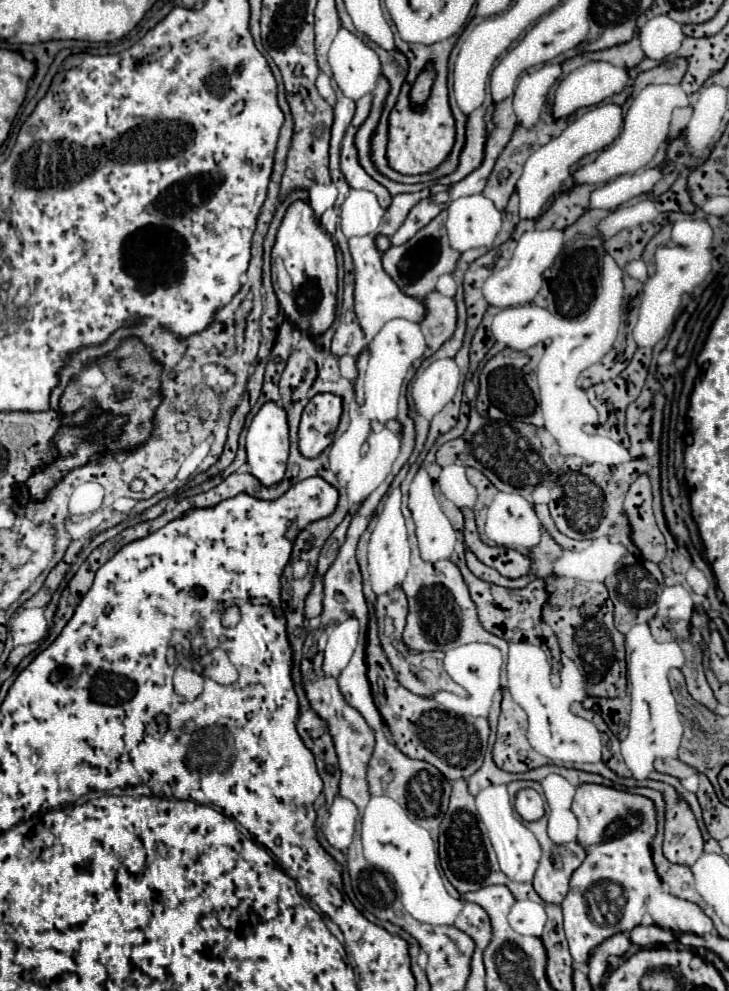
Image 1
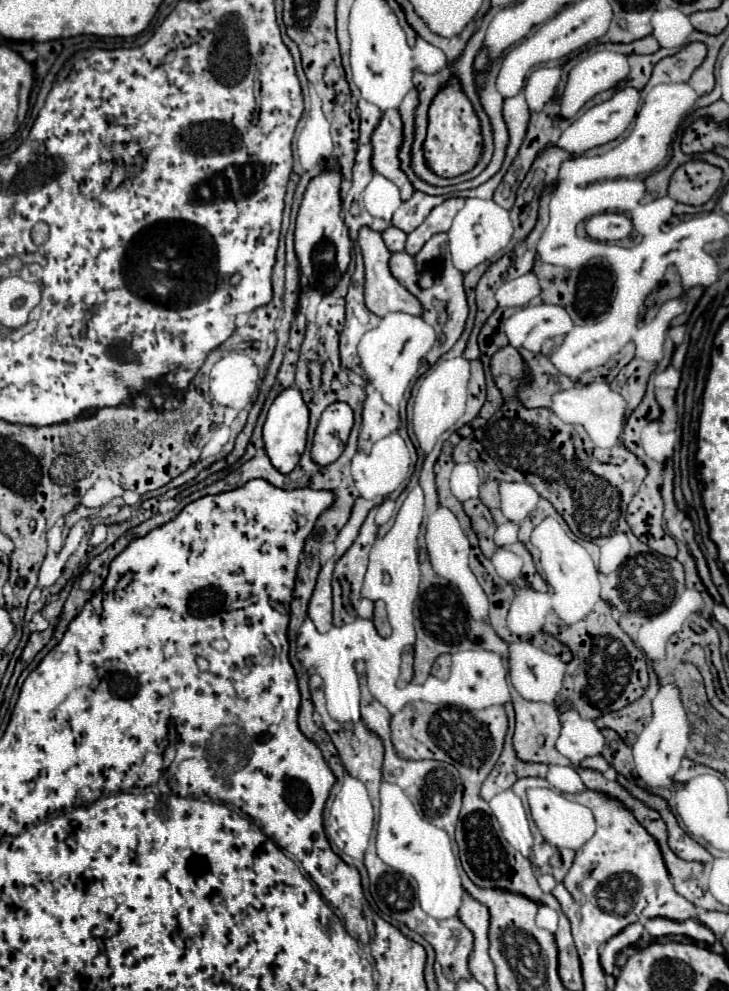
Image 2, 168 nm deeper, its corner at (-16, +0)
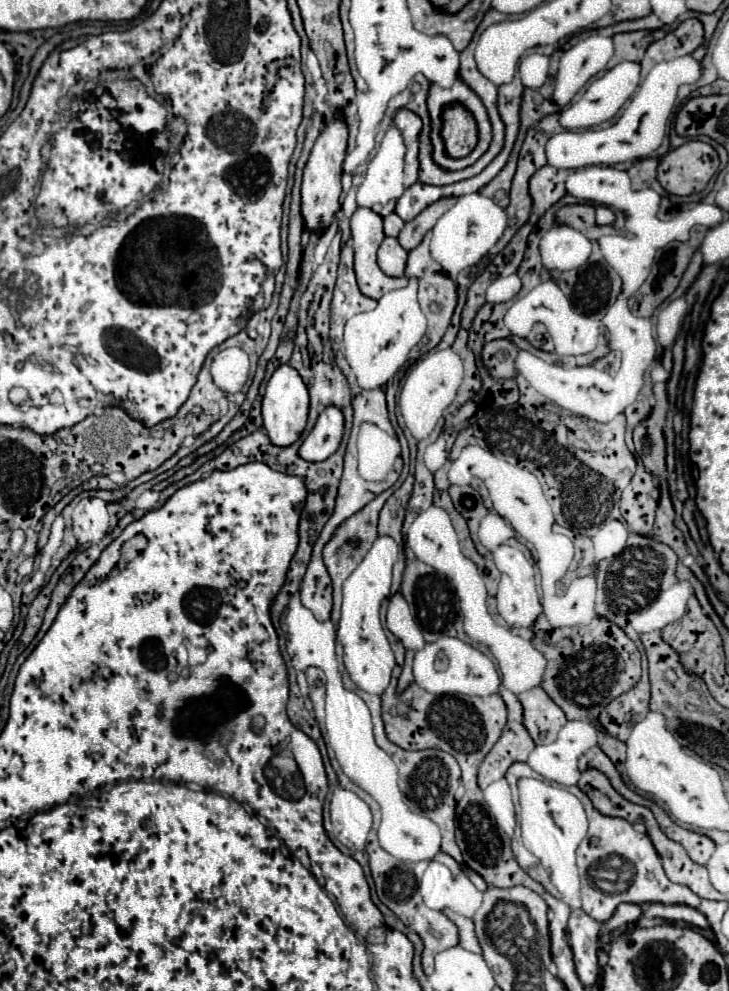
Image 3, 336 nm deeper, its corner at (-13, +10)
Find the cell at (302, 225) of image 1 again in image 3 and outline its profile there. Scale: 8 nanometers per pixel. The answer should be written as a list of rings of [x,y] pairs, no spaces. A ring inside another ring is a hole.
[[[333,114],[333,120],[321,130],[319,138],[315,140],[315,146],[311,150],[311,156],[307,160],[307,166],[303,170],[303,188],[301,188],[301,212],[305,218],[305,228],[317,234],[323,234],[327,226],[333,222],[335,210],[339,210],[341,202],[341,164],[345,160],[347,150],[347,124]]]

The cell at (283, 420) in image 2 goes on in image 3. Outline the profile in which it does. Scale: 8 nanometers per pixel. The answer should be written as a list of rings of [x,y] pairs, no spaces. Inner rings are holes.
[[[289,364],[277,366],[271,380],[267,382],[267,390],[263,396],[263,426],[265,426],[271,442],[275,446],[293,444],[301,436],[301,432],[307,424],[307,410],[309,410],[309,392],[307,392],[307,386],[303,384],[299,372]]]

